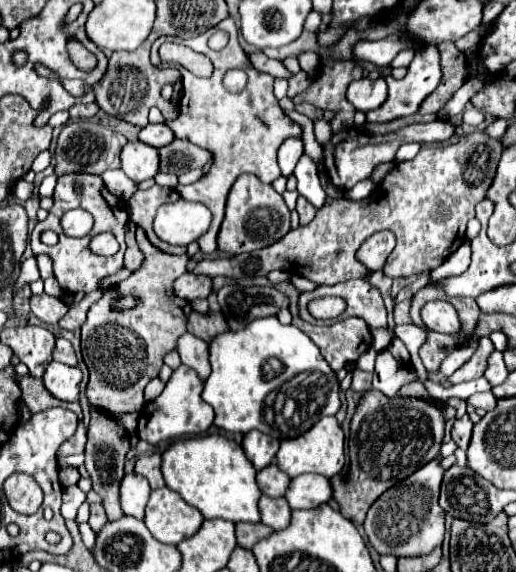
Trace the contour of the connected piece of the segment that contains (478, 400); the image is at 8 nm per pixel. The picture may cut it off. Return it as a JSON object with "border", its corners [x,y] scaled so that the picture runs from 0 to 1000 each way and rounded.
{"border":[[[946,684],[946,687],[922,687],[922,691],[915,691],[911,698],[903,698],[903,705],[907,708],[919,708],[919,712],[934,712],[934,715],[942,715],[942,719],[950,719],[950,715],[957,715],[957,708],[961,708],[961,694]]]}

